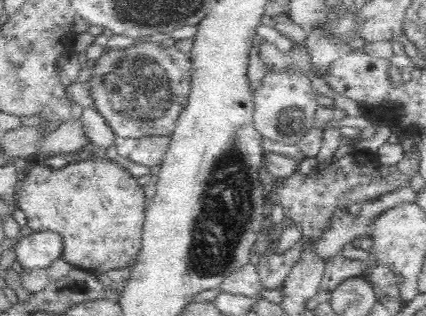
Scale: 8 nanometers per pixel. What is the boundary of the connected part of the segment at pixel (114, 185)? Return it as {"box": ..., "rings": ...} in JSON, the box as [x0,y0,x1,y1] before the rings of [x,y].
{"box":[16,148,145,270],"rings":[[[91,148],[94,157],[85,161],[67,163],[64,168],[50,168],[35,163],[23,168],[23,186],[16,207],[26,213],[28,225],[36,230],[56,230],[64,238],[62,259],[73,267],[107,270],[132,264],[141,244],[145,209],[145,193],[130,169],[109,159],[108,153]]]}

